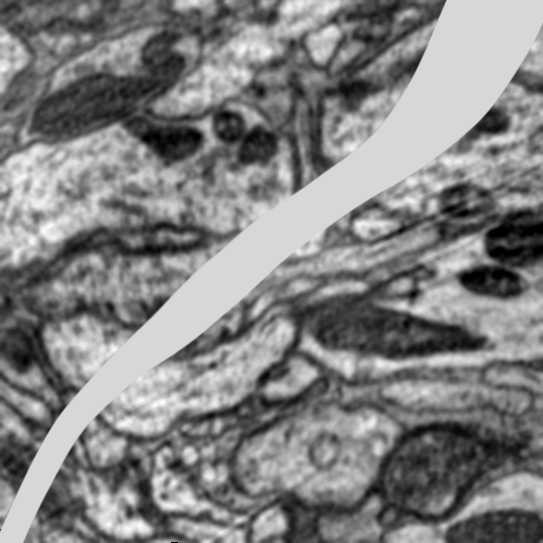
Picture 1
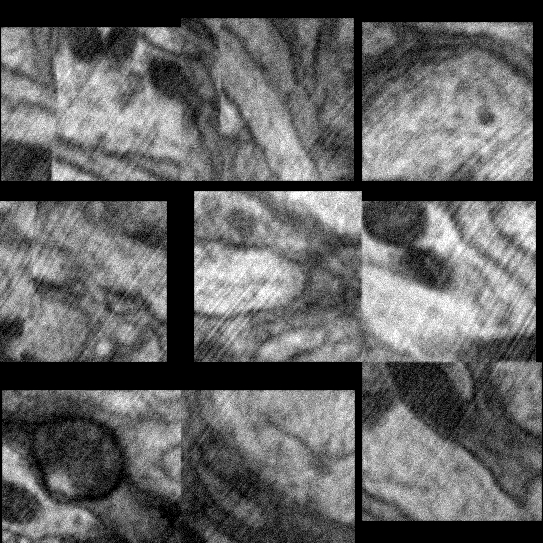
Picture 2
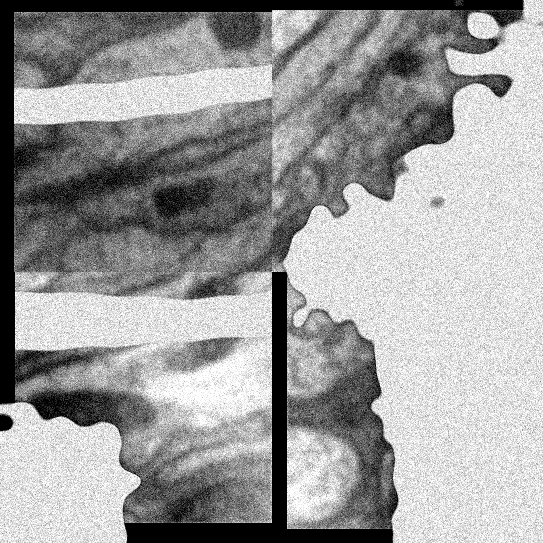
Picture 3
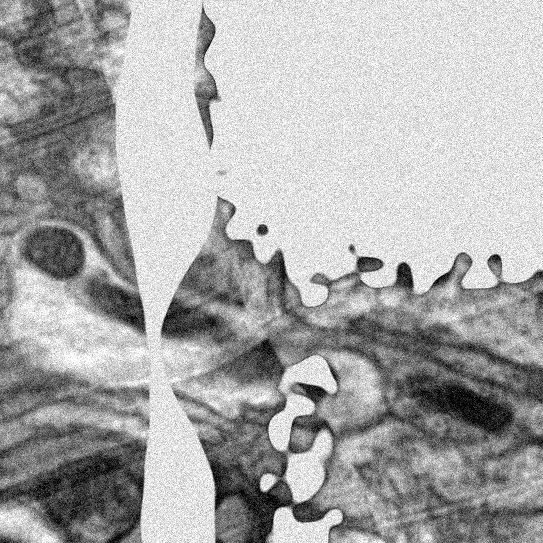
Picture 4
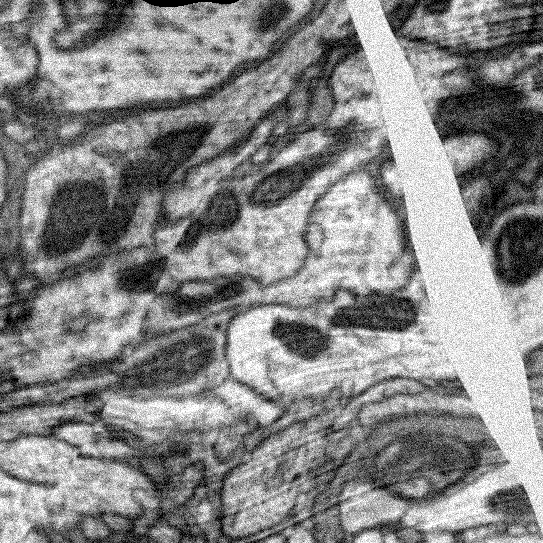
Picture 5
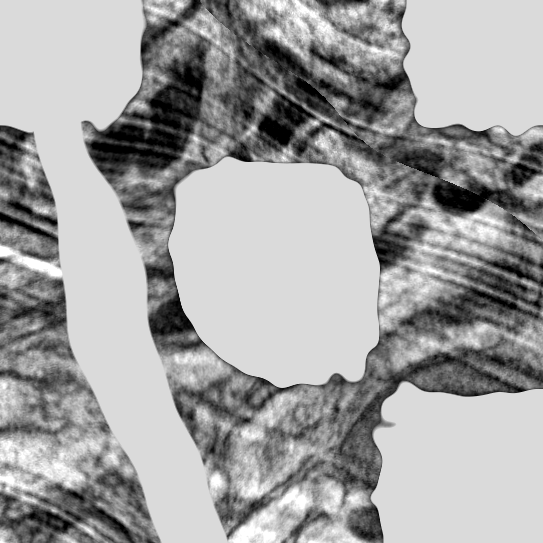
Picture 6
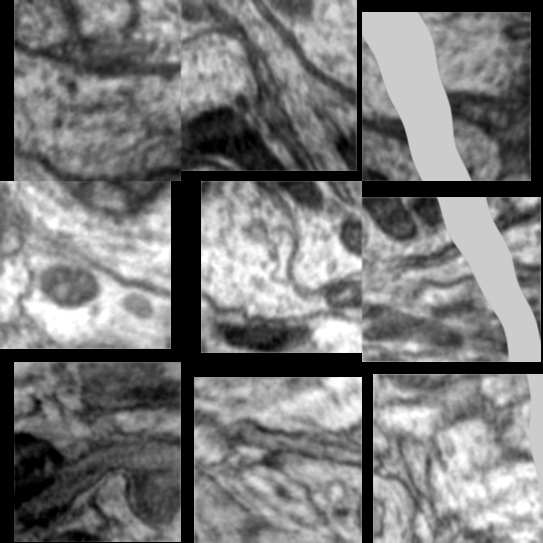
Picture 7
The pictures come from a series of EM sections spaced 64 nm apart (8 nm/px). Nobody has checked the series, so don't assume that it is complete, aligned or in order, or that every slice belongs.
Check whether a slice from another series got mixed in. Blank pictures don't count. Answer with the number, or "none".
none

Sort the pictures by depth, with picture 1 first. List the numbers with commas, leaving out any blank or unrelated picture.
1, 2, 3, 4, 5, 6, 7

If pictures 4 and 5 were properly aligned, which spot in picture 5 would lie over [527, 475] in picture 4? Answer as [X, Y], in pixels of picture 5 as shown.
[64, 459]

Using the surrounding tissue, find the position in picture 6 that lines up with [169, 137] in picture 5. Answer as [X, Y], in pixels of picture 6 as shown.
[183, 54]

